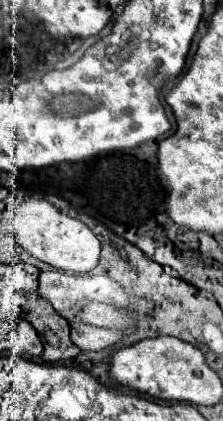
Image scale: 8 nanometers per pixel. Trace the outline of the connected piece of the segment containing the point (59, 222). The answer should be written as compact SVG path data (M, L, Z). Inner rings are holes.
M28 197L18 205L18 223L16 223L16 239L20 245L36 259L72 273L88 273L98 265L100 257L100 241L98 237L78 219L60 213L54 205L44 199Z

